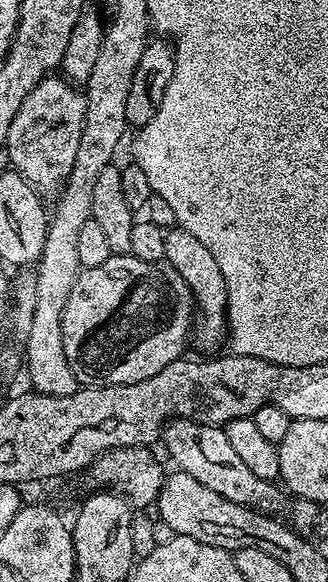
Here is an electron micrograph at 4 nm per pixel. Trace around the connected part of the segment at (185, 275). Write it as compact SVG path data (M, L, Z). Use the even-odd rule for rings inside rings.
M174 226L165 233L167 250L165 260L177 271L177 276L189 287L193 300L197 303L197 317L191 320L191 340L202 348L202 353L213 354L220 344L227 340L227 284L223 282L223 270L219 270L219 262L211 255L211 250L195 238L195 234L187 234L180 226Z

